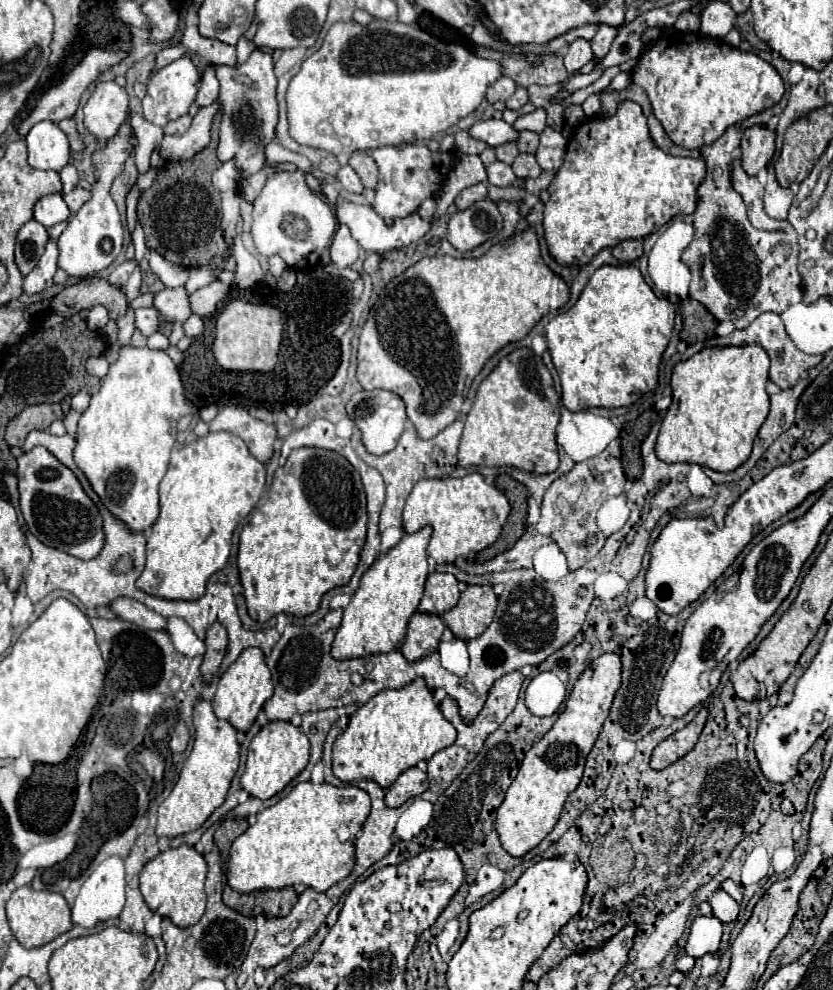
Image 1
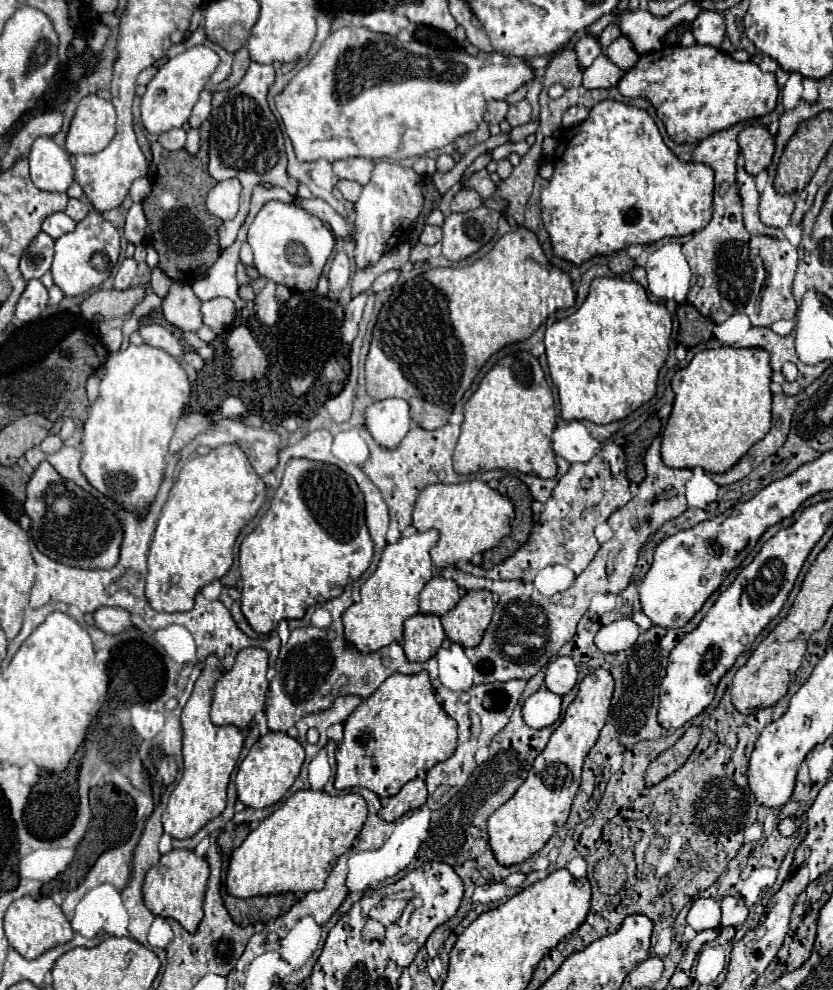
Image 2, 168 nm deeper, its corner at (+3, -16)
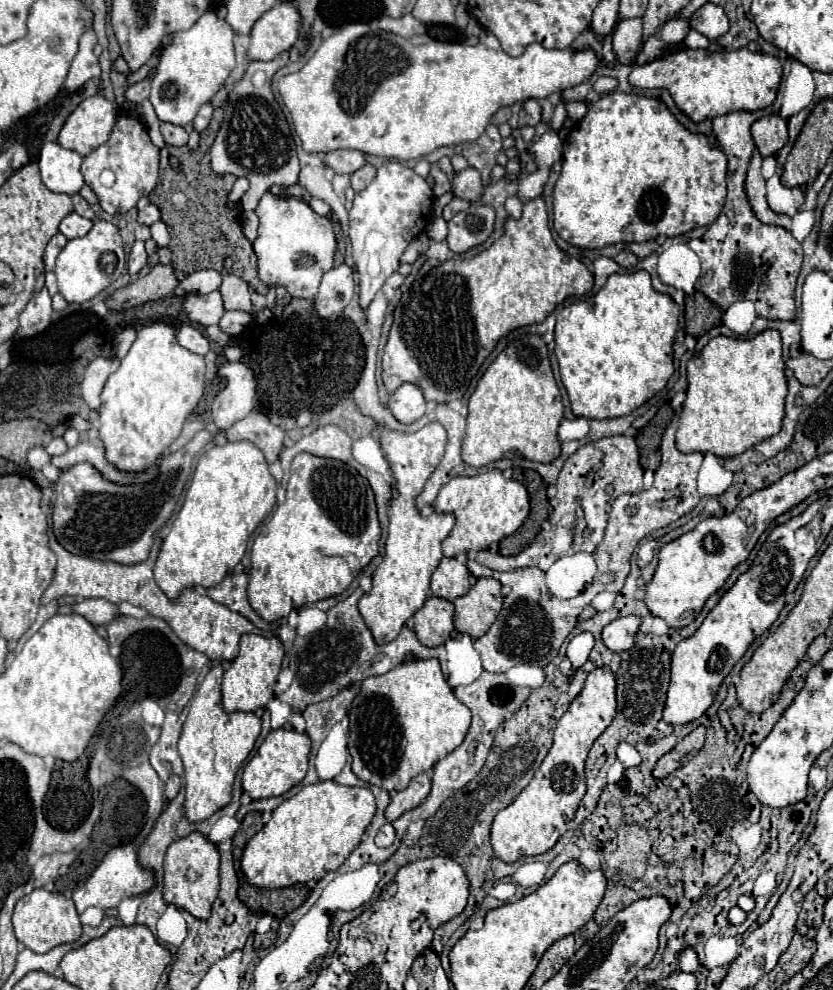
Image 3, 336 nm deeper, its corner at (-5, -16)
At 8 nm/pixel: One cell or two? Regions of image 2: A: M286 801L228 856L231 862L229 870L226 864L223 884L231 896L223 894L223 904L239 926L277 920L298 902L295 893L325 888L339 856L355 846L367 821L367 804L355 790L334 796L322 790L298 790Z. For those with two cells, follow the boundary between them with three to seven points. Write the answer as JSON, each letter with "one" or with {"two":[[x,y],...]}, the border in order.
{"A":{"two":[[294,893],[288,891],[246,898],[231,896]]}}

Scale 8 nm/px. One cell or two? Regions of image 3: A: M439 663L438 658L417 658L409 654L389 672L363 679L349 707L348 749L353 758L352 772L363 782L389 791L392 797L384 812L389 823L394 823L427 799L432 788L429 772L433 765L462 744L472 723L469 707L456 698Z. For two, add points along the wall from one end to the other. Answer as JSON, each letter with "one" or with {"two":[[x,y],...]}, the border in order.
{"A":{"two":[[428,773],[419,773],[403,789],[395,790],[391,794]]}}

